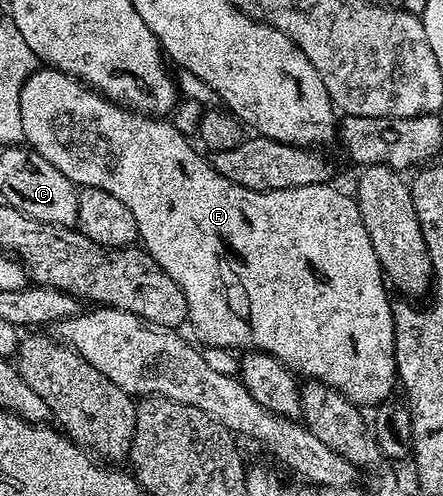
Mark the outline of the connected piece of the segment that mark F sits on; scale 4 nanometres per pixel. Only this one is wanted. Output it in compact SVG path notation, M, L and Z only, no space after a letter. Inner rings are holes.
M55 67L37 68L25 79L20 92L20 110L24 141L35 153L40 153L42 159L54 163L54 167L58 167L58 171L62 171L62 175L66 175L66 179L70 179L77 187L110 191L114 199L122 199L122 203L130 207L134 223L138 223L139 240L143 248L156 260L158 267L162 267L162 271L166 271L166 275L170 275L170 279L178 283L178 287L186 295L188 321L200 332L201 342L204 345L217 345L233 351L269 353L297 374L305 373L303 375L305 378L333 385L339 393L356 403L380 401L383 397L391 395L392 384L395 386L398 381L392 304L390 296L388 297L387 291L384 290L386 284L384 270L374 255L374 247L370 243L370 235L366 235L362 215L349 194L347 197L346 194L339 193L332 183L326 185L297 183L290 189L271 189L265 193L242 187L229 177L225 177L213 162L211 165L207 161L209 158L195 144L192 146L188 142L191 140L185 133L178 131L171 120L161 119L159 116L149 115L123 103L117 103L85 84L80 78Z

